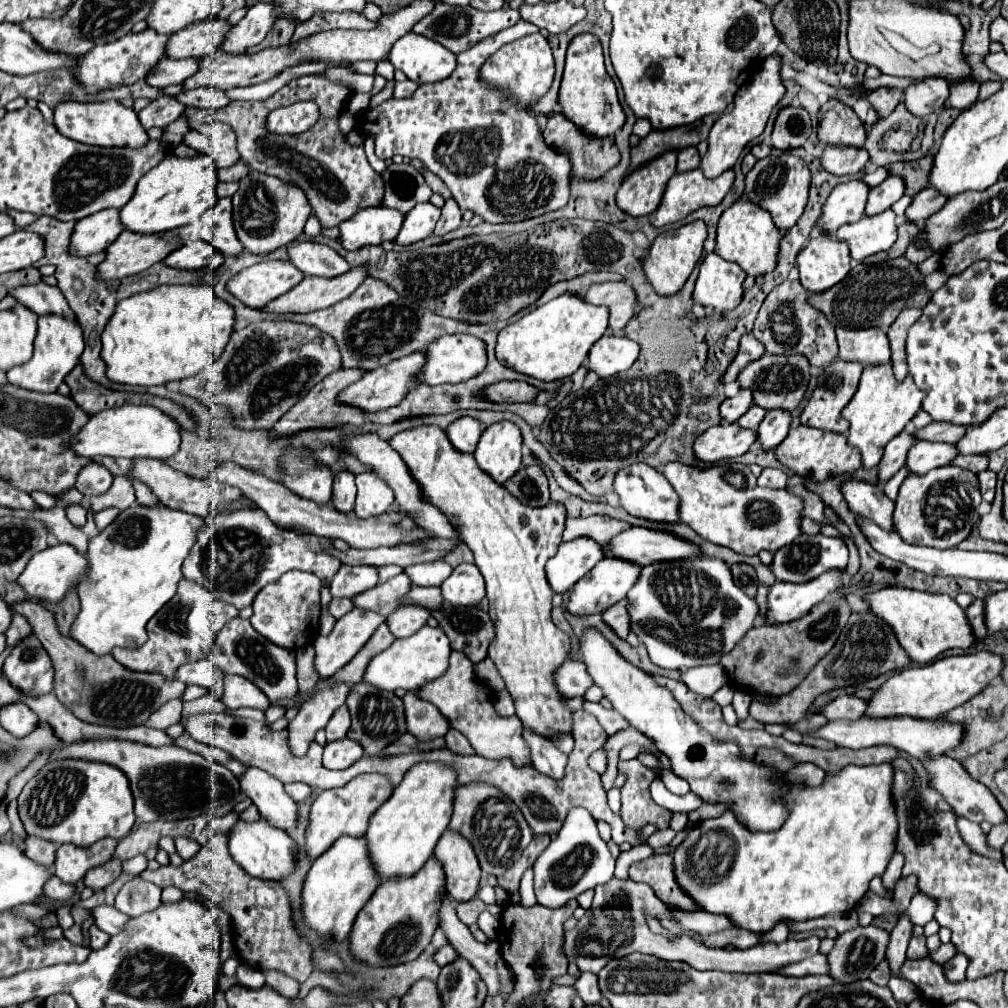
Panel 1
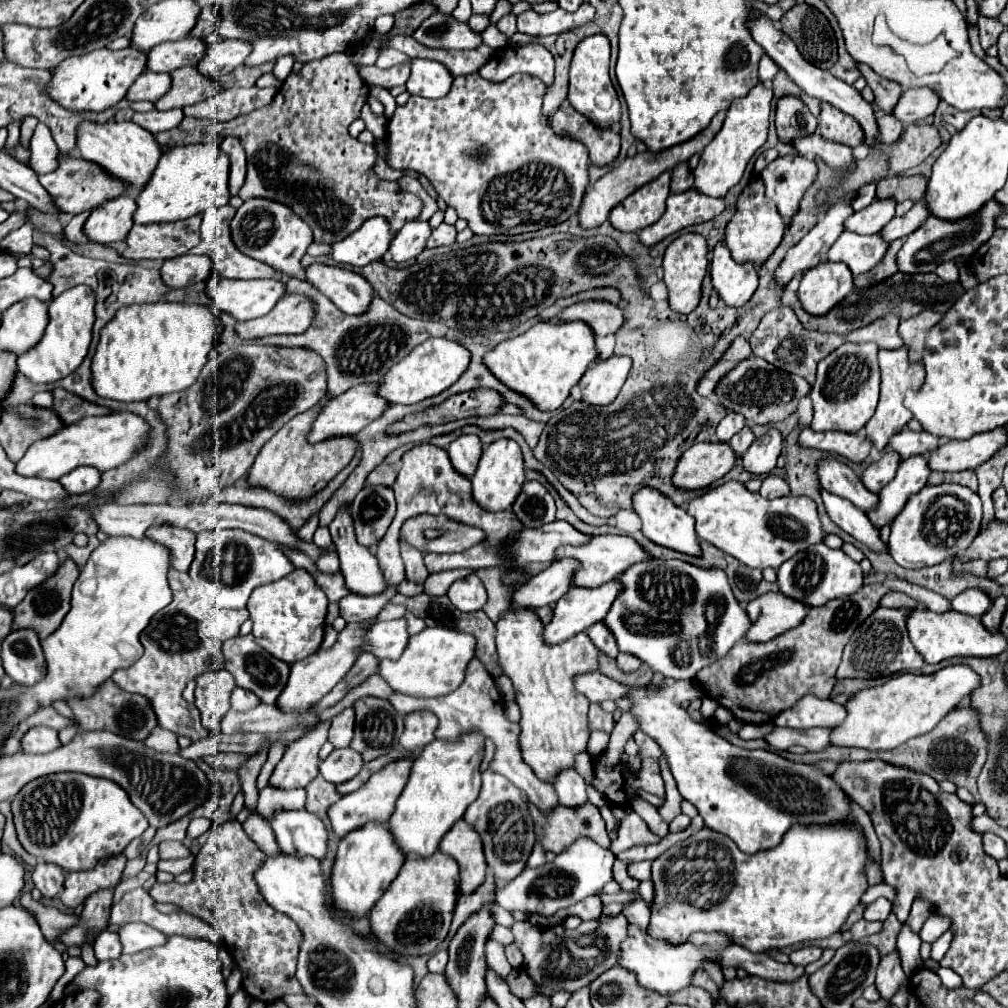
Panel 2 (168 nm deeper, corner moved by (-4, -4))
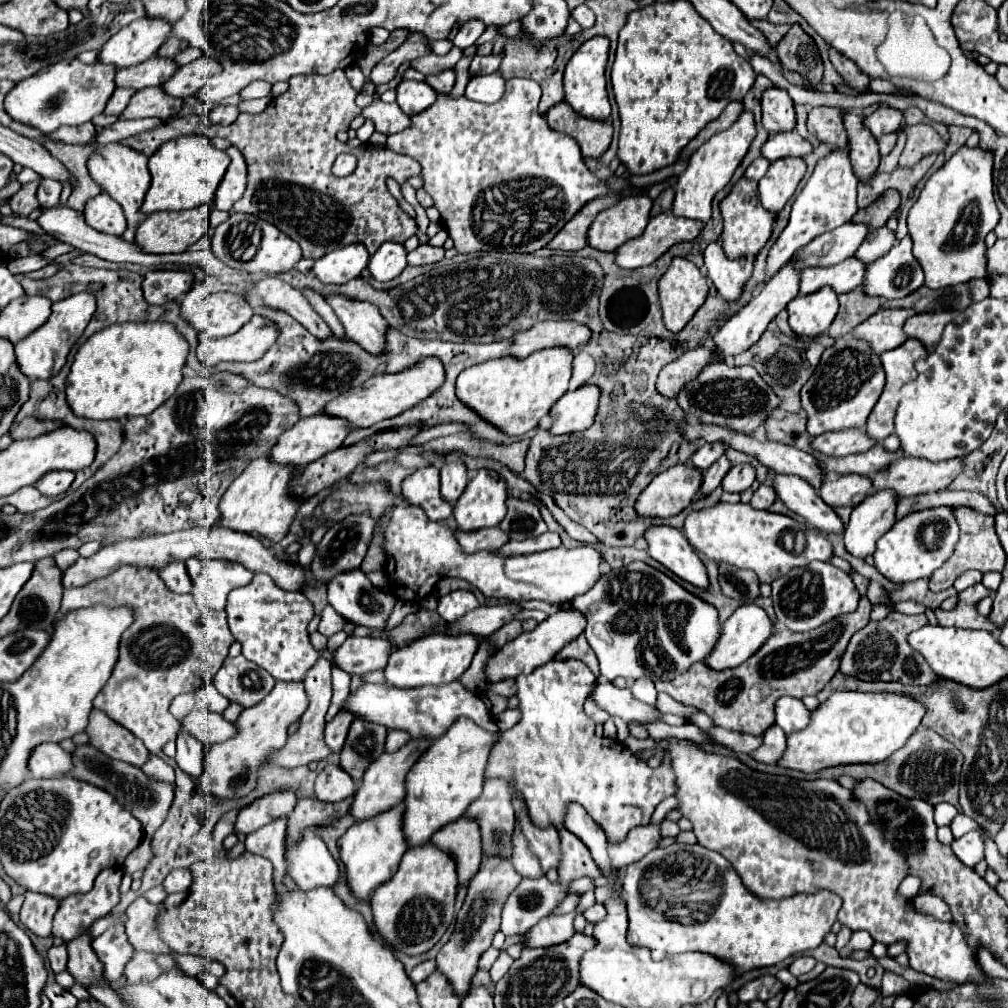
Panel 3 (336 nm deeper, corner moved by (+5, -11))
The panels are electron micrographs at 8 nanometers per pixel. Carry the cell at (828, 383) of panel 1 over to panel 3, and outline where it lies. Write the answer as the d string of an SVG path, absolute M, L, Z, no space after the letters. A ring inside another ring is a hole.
M841 336L835 340L831 348L827 348L821 356L821 362L813 376L801 390L801 406L807 412L807 432L811 436L819 436L831 430L845 428L863 428L867 416L877 404L885 386L885 372L877 352L869 346L869 342Z

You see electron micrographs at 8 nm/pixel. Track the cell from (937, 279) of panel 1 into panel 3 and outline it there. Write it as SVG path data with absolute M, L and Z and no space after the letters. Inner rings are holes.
M959 148L959 152L945 162L925 184L921 190L919 200L913 204L907 216L907 228L909 236L913 240L913 256L923 268L925 274L925 286L931 290L955 286L961 282L969 282L973 278L987 278L987 246L985 236L997 226L1001 214L995 206L993 198L993 156L981 148Z

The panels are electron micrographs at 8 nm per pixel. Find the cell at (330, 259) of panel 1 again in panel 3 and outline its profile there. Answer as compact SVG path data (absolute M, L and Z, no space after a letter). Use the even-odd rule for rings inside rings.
M329 296L327 302L335 308L335 314L343 322L347 336L365 352L373 356L387 352L385 334L389 330L389 324L373 304L345 300L345 296Z

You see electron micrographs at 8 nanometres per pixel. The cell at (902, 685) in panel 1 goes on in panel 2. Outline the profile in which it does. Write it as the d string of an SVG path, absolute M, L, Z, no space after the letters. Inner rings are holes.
M950 665L932 675L904 673L880 687L864 689L852 695L846 703L848 717L842 725L832 729L830 745L864 747L864 749L894 749L910 737L932 731L962 699L970 697L978 687L980 675L968 665Z

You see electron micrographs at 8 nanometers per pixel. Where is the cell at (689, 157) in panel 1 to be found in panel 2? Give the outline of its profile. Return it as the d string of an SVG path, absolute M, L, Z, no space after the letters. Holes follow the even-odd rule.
M680 163L672 169L672 193L680 193L680 191L686 191L690 189L694 183L694 175L688 167L688 163Z

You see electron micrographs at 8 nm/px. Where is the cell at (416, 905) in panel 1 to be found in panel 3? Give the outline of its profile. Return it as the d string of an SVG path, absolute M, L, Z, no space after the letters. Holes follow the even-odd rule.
M433 842L409 848L395 876L381 884L371 896L371 908L379 934L393 950L409 956L419 956L431 950L453 922L457 884L455 860L447 852L435 848Z

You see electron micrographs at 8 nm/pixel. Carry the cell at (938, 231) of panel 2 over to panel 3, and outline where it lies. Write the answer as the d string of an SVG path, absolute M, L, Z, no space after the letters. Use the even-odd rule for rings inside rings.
M909 236L897 242L885 256L869 264L861 284L865 296L885 300L905 298L919 286L923 286L923 272L917 260L913 260Z

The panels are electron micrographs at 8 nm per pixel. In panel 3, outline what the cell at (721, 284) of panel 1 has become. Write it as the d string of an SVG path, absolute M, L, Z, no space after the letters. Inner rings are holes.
M711 242L705 252L705 266L709 270L709 278L713 280L717 292L727 300L737 300L743 292L743 284L753 272L753 256L743 256L737 260L729 260L719 242Z

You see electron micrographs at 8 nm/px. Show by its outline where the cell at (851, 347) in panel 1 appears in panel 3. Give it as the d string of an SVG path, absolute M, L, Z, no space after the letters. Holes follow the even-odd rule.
M881 308L869 320L859 324L853 330L853 336L873 344L877 354L887 352L891 348L901 346L907 340L903 324L913 314L915 314L913 308Z

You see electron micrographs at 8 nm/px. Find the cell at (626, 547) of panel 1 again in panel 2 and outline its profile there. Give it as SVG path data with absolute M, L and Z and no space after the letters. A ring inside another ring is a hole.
M598 535L588 545L560 549L556 559L562 559L562 557L576 557L582 561L582 569L574 575L574 585L580 585L580 587L598 587L604 581L610 581L610 579L622 575L628 567L652 559L652 555L636 539L632 539L628 535Z

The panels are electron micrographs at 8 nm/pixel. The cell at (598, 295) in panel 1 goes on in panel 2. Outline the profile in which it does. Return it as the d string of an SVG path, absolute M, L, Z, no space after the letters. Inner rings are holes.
M588 299L588 301L580 301L570 305L562 315L562 321L574 321L574 319L582 319L586 323L590 323L590 327L594 329L594 335L604 337L604 335L612 335L616 333L622 325L624 325L624 311L604 299Z

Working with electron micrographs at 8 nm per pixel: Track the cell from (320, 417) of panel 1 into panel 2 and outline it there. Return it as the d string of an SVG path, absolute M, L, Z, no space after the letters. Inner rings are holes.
M326 395L324 399L320 399L312 409L298 413L296 417L292 417L258 453L254 465L248 471L248 481L250 485L262 485L278 495L284 497L292 497L292 499L306 499L310 495L314 495L316 491L324 489L326 483L340 471L344 469L350 459L354 457L356 449L358 449L358 441L350 435L344 437L330 437L324 439L320 443L310 445L308 443L308 433L310 427L314 425L318 413L322 411L322 407L330 401L330 397Z

